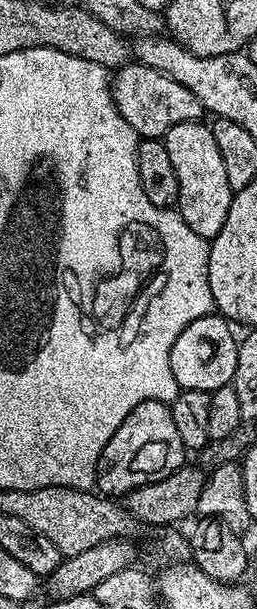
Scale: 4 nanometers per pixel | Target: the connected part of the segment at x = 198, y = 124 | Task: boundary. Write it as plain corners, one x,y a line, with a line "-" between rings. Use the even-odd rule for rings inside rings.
201,121
179,123
179,127
171,127
171,131
165,133
163,140
167,155
171,155
171,164
175,166
175,175
179,178
179,199
175,208
183,223
187,223
187,227
200,237
211,239
219,235
227,221
227,211
231,211
235,190
231,183
227,183
223,155
219,155
212,128

